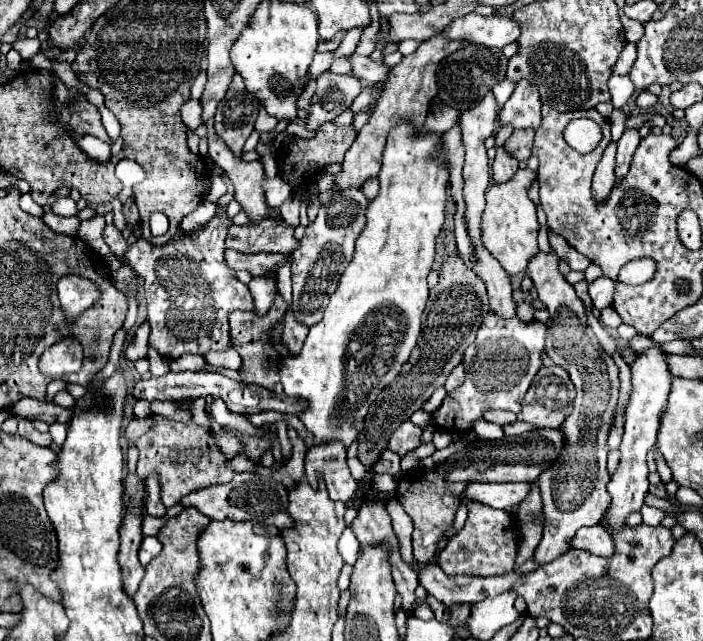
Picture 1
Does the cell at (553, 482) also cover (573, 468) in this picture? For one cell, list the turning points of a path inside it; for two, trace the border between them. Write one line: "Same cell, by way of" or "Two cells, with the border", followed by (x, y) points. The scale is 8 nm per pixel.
Same cell, by way of (562, 473)

